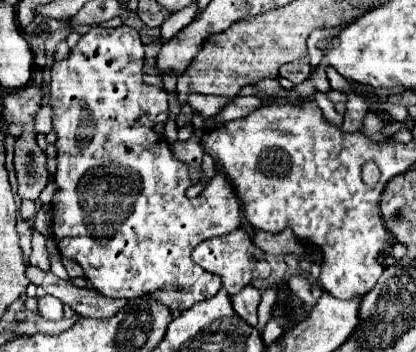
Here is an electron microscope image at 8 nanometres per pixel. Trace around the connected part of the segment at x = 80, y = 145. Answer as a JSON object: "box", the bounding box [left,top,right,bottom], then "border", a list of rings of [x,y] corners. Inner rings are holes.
{"box":[48,26,240,312],"border":[[[92,26],[70,50],[66,60],[54,60],[48,100],[58,150],[52,230],[60,254],[82,266],[96,292],[108,298],[140,298],[148,294],[172,312],[184,312],[212,298],[222,288],[220,276],[196,266],[190,254],[202,240],[240,228],[240,204],[220,172],[204,184],[200,196],[186,196],[186,190],[192,186],[188,166],[176,160],[166,138],[154,132],[154,124],[168,120],[168,94],[162,88],[142,82],[142,66],[144,44],[138,32],[128,26]]]}

